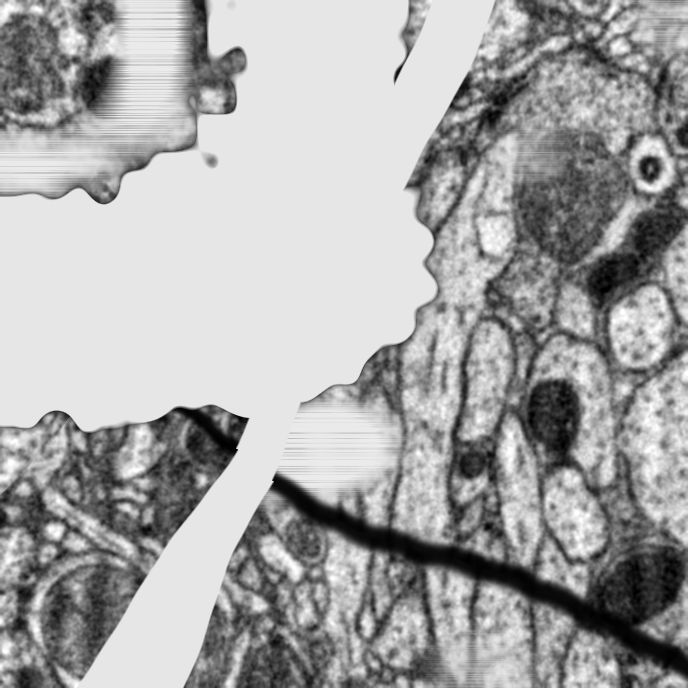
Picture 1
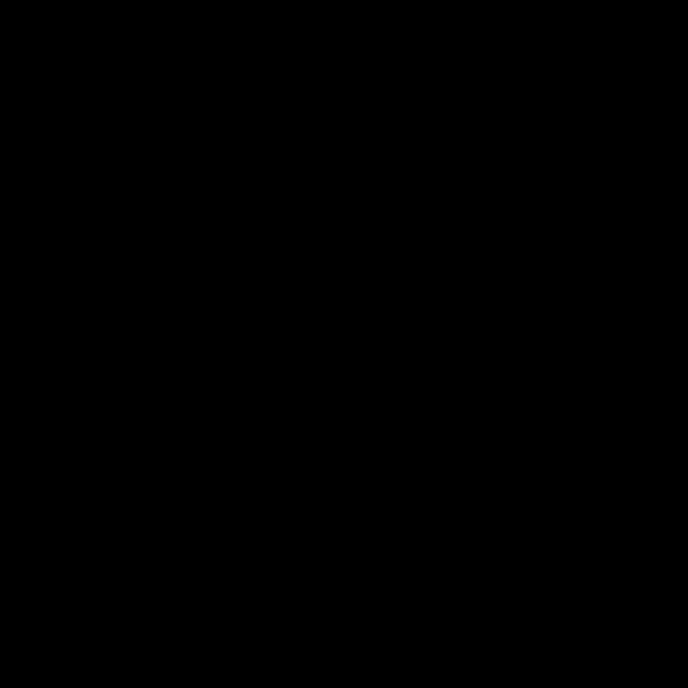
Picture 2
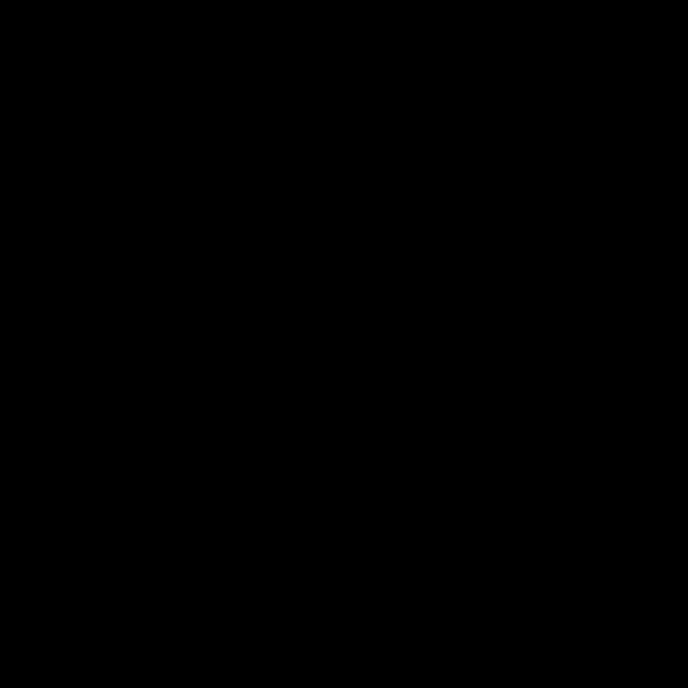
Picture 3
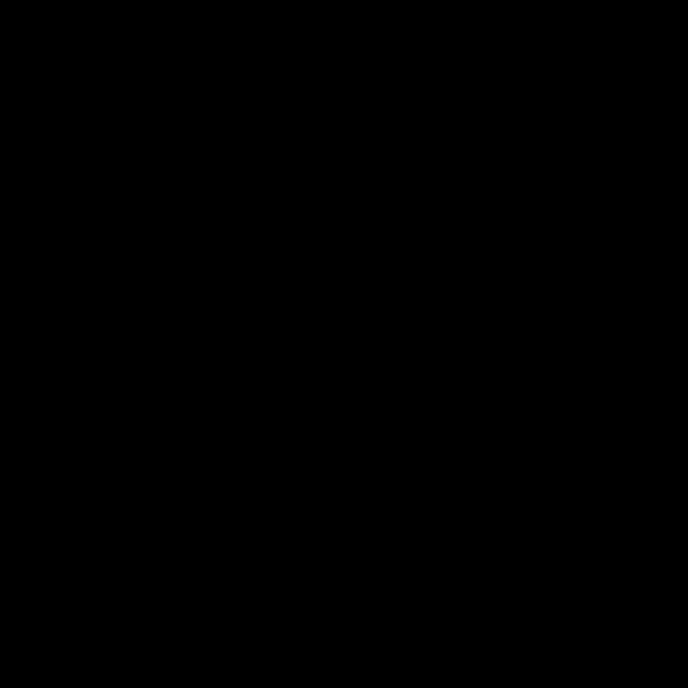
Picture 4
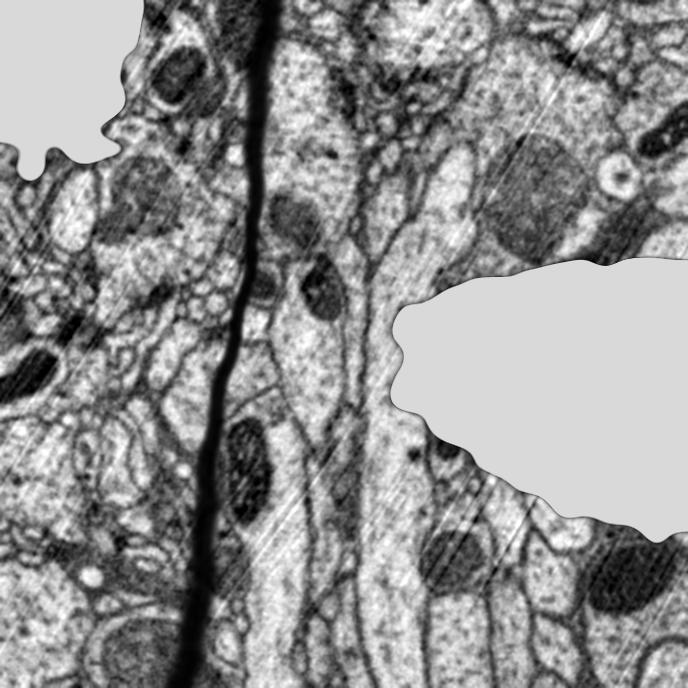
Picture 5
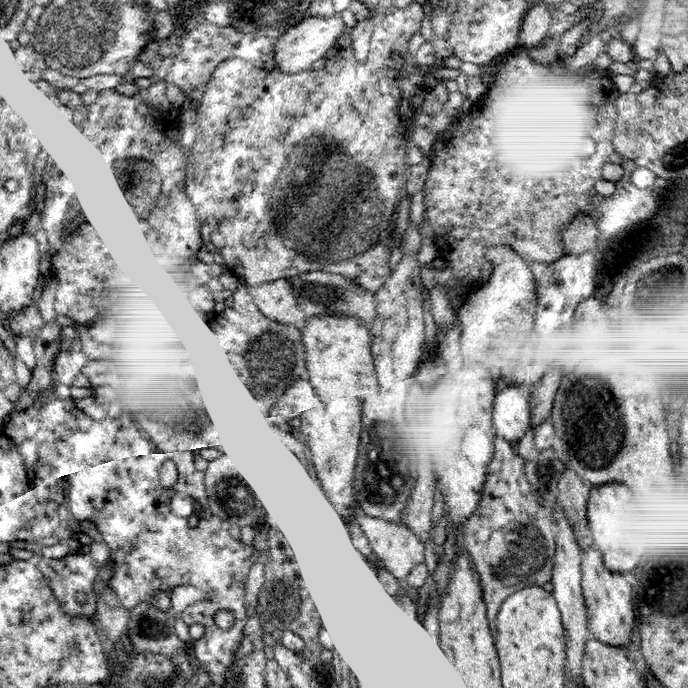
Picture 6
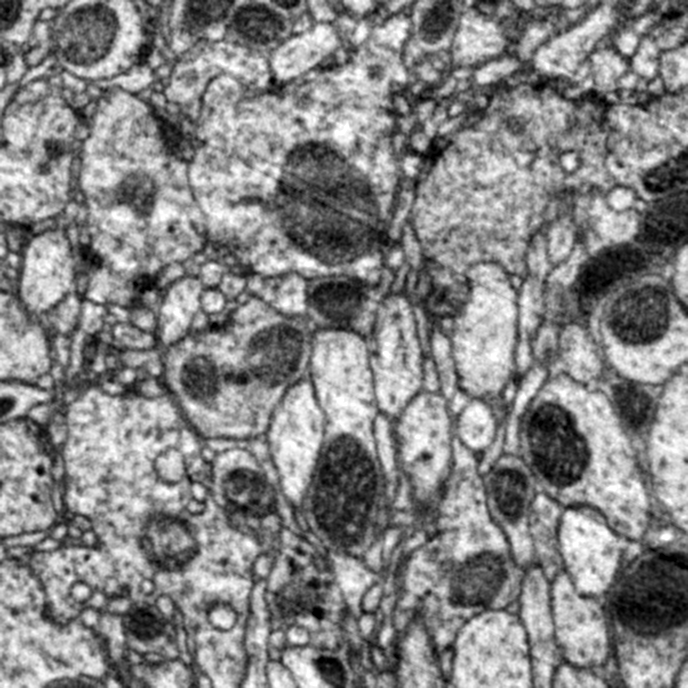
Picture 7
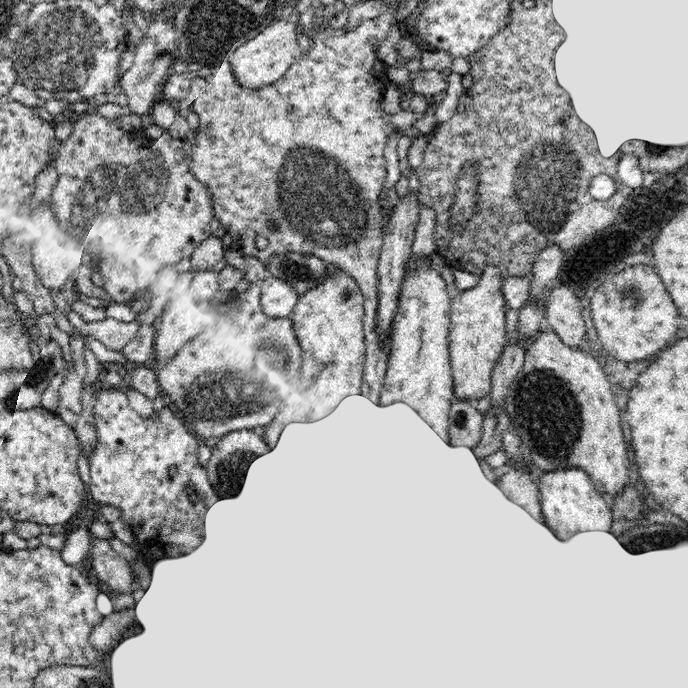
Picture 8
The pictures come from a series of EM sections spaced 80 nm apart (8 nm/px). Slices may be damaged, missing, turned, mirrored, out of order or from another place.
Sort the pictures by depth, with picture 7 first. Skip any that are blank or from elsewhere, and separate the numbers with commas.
7, 6, 8, 5, 1

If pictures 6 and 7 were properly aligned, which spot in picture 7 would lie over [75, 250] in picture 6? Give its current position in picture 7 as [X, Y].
[110, 234]

